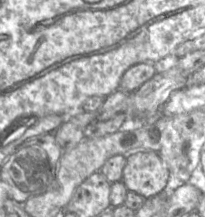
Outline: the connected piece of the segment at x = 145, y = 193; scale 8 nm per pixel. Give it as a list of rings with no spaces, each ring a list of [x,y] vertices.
[[[135,150],[126,156],[122,182],[128,191],[145,199],[162,193],[170,171],[160,156],[151,150]]]

